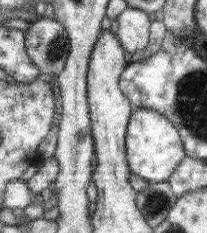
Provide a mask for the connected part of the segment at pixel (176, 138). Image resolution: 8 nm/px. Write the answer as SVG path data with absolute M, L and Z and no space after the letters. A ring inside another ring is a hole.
M137 107L130 124L128 151L134 173L152 182L169 182L189 155L183 133L164 112L151 107Z

